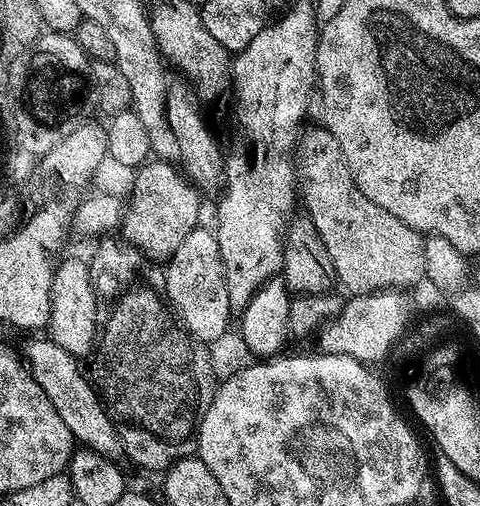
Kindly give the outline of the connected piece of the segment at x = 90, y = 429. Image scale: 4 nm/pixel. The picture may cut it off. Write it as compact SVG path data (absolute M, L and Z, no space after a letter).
M52 339L46 341L30 341L26 345L24 361L30 374L40 383L44 395L52 402L52 407L64 419L68 431L72 431L75 442L79 446L91 449L105 457L117 458L122 453L122 439L112 423L112 419L102 406L98 393L90 385L90 378L85 372L78 370L79 358L74 357L64 347L60 347Z

